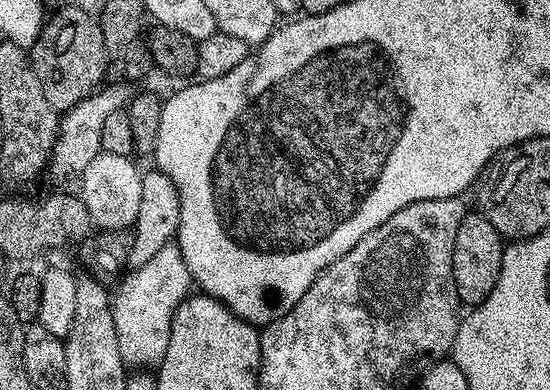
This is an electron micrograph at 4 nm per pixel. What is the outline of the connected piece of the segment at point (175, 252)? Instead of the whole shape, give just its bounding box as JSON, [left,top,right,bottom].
[111,244,193,368]

